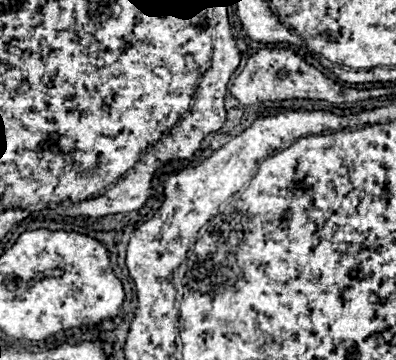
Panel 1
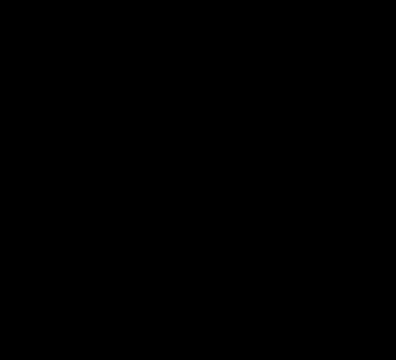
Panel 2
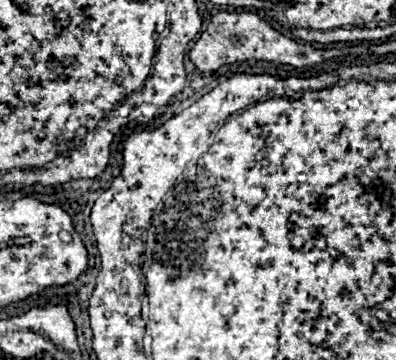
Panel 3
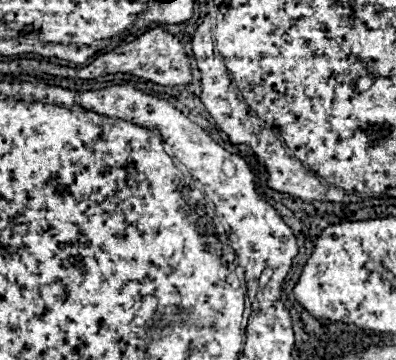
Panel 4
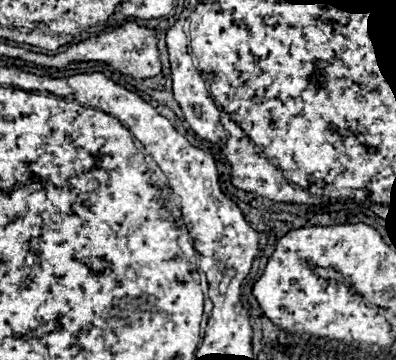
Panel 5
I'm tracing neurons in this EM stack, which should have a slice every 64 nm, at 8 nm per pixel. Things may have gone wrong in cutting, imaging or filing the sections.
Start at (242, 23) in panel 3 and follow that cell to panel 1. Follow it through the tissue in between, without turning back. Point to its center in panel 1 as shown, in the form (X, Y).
(271, 75)

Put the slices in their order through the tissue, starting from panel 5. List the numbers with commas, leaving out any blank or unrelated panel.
5, 4, 1, 3

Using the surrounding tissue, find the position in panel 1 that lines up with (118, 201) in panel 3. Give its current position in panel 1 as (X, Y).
(154, 234)

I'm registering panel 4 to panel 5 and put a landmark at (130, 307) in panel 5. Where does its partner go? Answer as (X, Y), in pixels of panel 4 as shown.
(168, 315)

